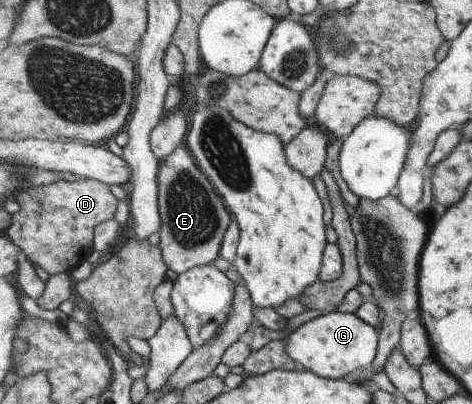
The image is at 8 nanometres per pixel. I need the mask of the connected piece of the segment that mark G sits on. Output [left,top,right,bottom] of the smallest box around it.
[284,313,379,379]

